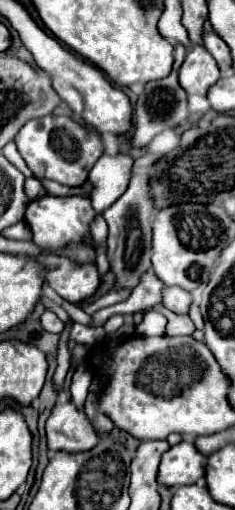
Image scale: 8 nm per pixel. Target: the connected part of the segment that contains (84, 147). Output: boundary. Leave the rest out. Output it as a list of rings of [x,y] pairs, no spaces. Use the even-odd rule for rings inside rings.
[[[50,116],[40,120],[30,120],[26,132],[16,134],[16,146],[34,178],[54,180],[64,186],[82,186],[88,178],[88,172],[96,160],[104,154],[102,138],[96,132],[88,132],[84,126],[74,122],[70,116]]]

